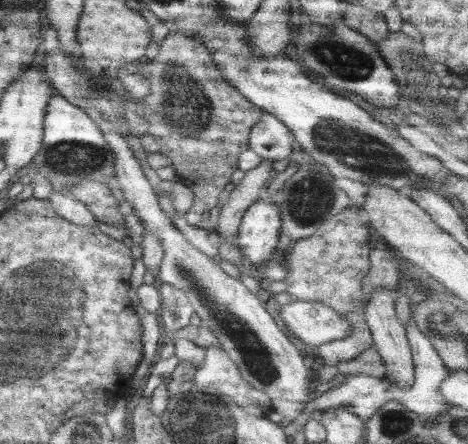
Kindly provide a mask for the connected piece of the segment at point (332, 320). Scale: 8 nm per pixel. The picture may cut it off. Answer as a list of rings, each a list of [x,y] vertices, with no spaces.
[[[291,302],[281,307],[276,317],[293,336],[299,338],[300,344],[312,348],[313,353],[318,346],[346,337],[353,328],[344,321],[343,315],[321,302]]]

